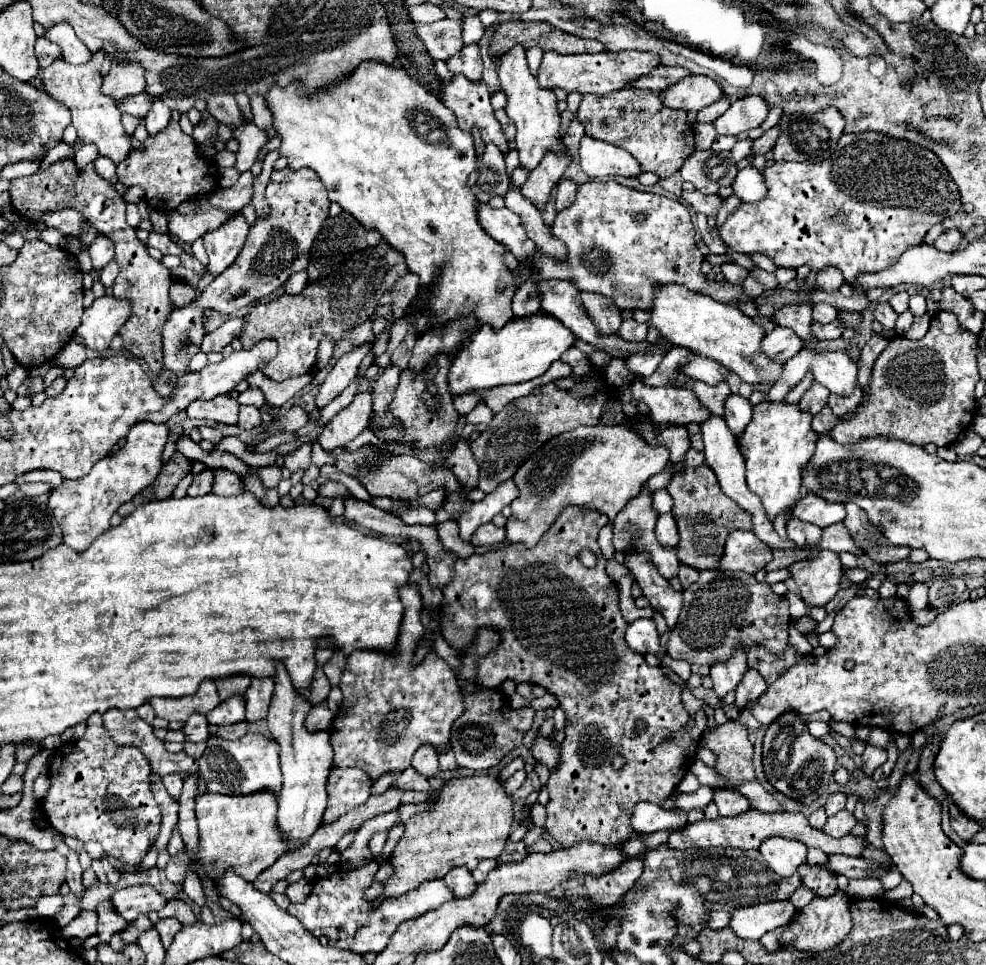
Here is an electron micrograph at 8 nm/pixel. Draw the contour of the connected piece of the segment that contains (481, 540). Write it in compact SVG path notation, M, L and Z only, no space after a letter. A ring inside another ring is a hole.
M483 524L479 526L479 530L475 530L475 534L471 536L471 542L475 546L487 546L487 544L497 544L505 538L505 528L499 528L495 524Z

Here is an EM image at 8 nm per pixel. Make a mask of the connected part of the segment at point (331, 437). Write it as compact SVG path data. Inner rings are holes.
M363 392L357 394L353 404L347 406L345 410L341 410L323 430L323 434L319 436L319 444L325 452L335 450L345 446L347 442L351 442L359 432L363 432L369 422L371 422L371 394Z

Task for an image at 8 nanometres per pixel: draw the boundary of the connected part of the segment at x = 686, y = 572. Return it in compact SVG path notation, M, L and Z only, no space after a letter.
M681 566L679 568L679 582L681 582L683 590L687 590L693 582L697 582L697 578L699 578L699 572L697 570L693 570L689 566Z

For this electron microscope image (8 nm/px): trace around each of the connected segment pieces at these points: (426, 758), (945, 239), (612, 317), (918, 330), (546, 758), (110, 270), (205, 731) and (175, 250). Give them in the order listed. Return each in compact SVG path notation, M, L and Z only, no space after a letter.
M421 746L421 748L415 752L411 766L413 766L419 774L423 774L425 778L433 778L433 776L437 776L437 772L441 770L441 768L439 768L439 760L437 760L437 752L435 752L431 746Z
M957 228L945 230L937 240L935 240L935 248L943 250L943 252L953 252L959 248L959 244L963 242L963 234Z
M581 292L583 298L583 306L589 312L591 320L597 326L597 332L603 336L611 336L619 332L621 326L621 312L617 310L617 306L613 306L613 302L609 302L609 298L601 296L601 294L593 294L593 292Z
M929 314L917 316L917 318L913 320L913 324L911 324L911 328L909 328L909 331L905 336L909 336L911 340L919 340L919 338L923 338L923 336L925 336L925 332L929 330L929 322L931 322Z
M539 736L535 746L533 746L533 756L539 764L547 766L549 772L553 772L559 764L559 746L551 740L551 738L543 738Z
M113 260L113 262L109 262L109 264L99 272L99 278L101 278L101 282L109 288L109 286L113 286L117 274L119 274L119 266L117 266L117 262Z
M193 714L193 718L189 718L183 726L183 734L185 740L189 742L203 742L209 736L209 722L205 716L201 714Z
M151 232L149 234L149 240L147 240L147 244L149 246L153 246L153 248L157 248L157 250L161 250L163 254L177 254L177 256L181 256L183 254L183 250L167 236L167 234L159 234L159 232Z

